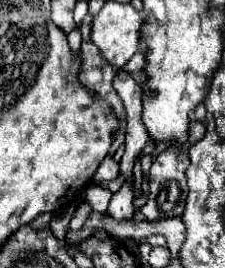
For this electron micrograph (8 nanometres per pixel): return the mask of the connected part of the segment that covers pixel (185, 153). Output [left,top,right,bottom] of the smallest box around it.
[139,122,205,220]

